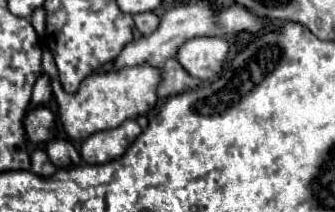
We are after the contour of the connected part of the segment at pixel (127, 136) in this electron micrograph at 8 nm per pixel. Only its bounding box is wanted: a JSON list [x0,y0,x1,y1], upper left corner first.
[81,119,141,165]

